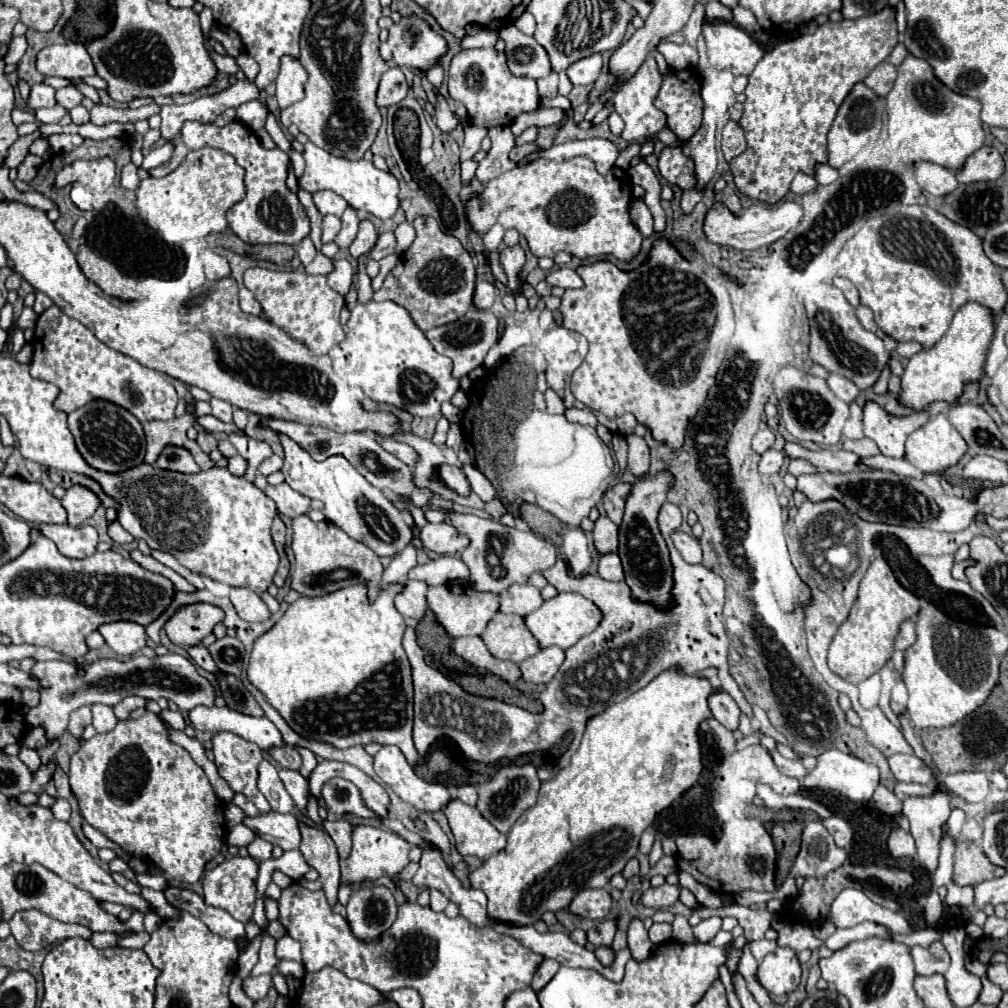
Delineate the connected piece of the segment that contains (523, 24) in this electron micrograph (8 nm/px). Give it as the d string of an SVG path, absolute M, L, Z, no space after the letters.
M525 10L517 20L515 20L515 26L523 32L523 34L533 34L535 32L535 18Z

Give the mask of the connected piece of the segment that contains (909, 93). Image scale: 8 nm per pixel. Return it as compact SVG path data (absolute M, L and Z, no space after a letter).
M911 54L903 60L897 72L899 76L895 86L887 94L891 154L907 166L927 160L945 166L947 170L961 170L965 160L985 142L985 132L979 118L981 104L969 96L951 92L935 78L925 60Z

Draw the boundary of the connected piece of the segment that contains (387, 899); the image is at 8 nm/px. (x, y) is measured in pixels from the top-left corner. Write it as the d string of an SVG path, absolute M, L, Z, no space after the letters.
M373 886L373 888L359 888L351 894L347 902L347 920L351 924L353 934L359 940L375 940L381 932L389 930L397 916L397 902L387 886Z

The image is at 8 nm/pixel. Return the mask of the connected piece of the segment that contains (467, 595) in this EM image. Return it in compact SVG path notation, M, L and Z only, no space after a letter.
M433 586L427 594L429 608L435 612L437 622L449 636L479 636L487 628L489 620L499 612L499 596L493 592L477 592L471 586Z

